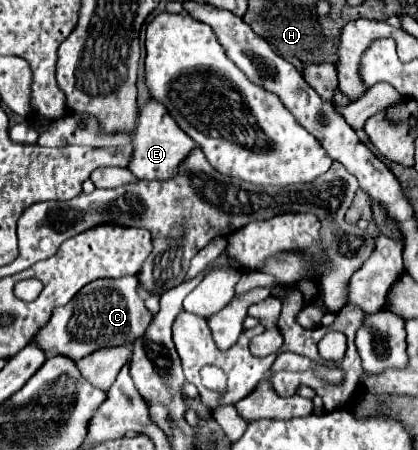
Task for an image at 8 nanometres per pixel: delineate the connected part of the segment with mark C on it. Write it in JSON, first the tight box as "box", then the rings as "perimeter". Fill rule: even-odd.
{"box":[35,275,151,361],"perimeter":[[[127,275],[105,285],[101,291],[101,279],[85,285],[73,301],[53,311],[53,317],[35,337],[35,343],[45,349],[45,353],[59,353],[73,357],[75,361],[93,353],[95,349],[109,345],[131,345],[137,335],[141,335],[149,321],[151,313],[143,305],[143,299],[137,293],[137,277]]]}

